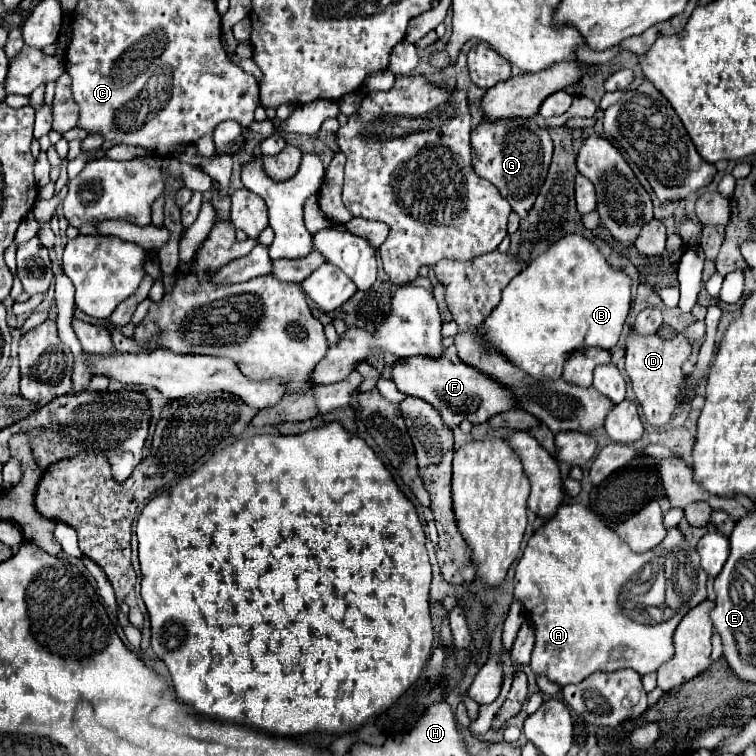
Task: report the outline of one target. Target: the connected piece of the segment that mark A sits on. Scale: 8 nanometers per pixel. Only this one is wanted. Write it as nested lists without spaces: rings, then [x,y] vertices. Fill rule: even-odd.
[[[566,504],[528,540],[514,574],[514,598],[522,604],[528,622],[534,620],[536,642],[530,660],[534,676],[546,676],[550,682],[566,686],[582,682],[592,672],[618,668],[632,668],[642,676],[656,672],[674,656],[672,634],[678,622],[688,610],[706,600],[706,574],[700,568],[696,550],[678,530],[670,530],[654,550],[636,554],[594,512],[580,504]],[[666,610],[670,610],[670,618],[666,618]]]

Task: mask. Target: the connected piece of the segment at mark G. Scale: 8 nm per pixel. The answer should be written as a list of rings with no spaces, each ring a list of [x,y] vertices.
[[[536,118],[504,120],[496,124],[482,122],[472,130],[474,172],[480,178],[492,182],[522,220],[528,216],[530,208],[534,206],[534,200],[542,188],[542,180],[546,180],[550,160],[552,160],[552,140],[548,130],[540,126]]]

